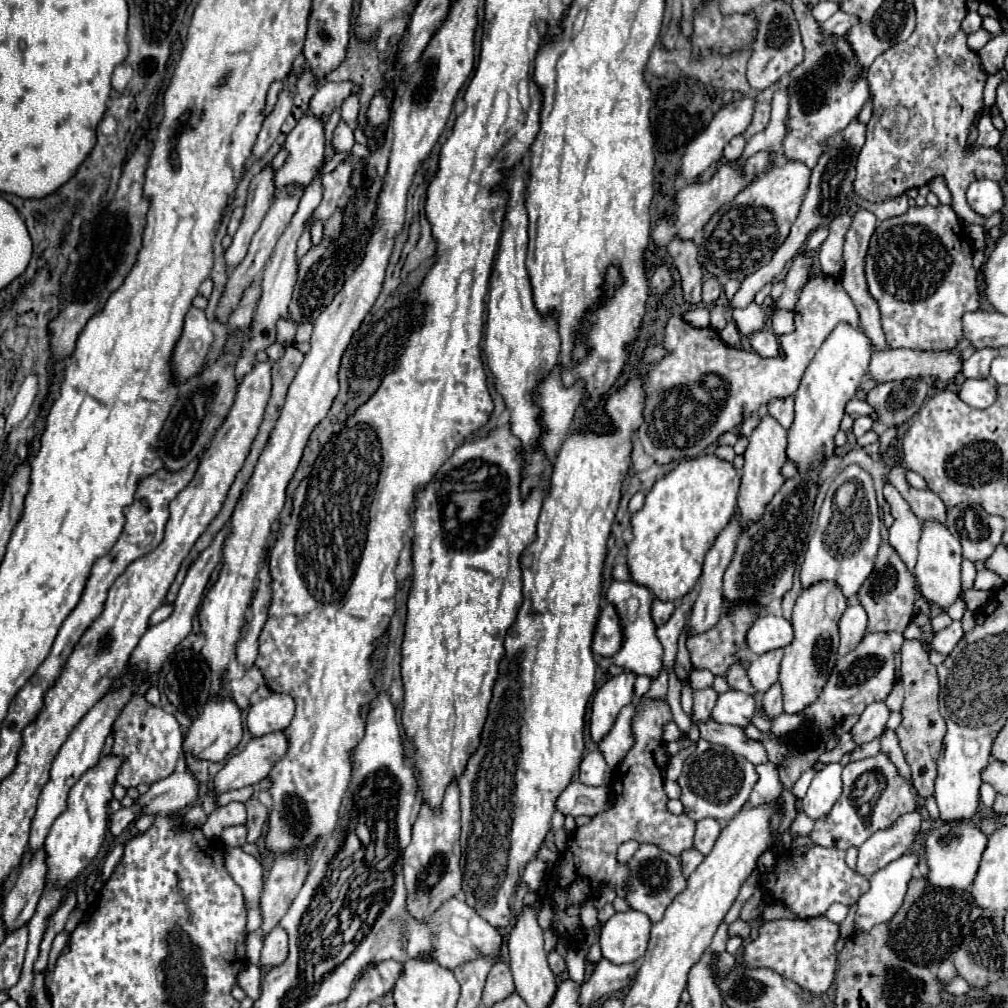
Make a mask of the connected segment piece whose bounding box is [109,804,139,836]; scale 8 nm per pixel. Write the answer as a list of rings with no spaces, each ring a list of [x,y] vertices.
[[[137,804],[113,812],[113,814],[109,816],[109,830],[111,830],[111,834],[113,834],[113,836],[119,836],[119,834],[129,826],[129,822],[131,822],[137,814],[139,814],[139,806],[137,806]]]

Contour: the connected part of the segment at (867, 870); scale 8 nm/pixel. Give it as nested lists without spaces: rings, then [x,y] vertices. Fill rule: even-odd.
[[[909,812],[897,818],[897,822],[889,830],[879,830],[877,834],[873,834],[859,846],[855,872],[869,878],[877,870],[885,868],[889,862],[901,858],[911,848],[915,836],[919,834],[919,828],[919,812]]]

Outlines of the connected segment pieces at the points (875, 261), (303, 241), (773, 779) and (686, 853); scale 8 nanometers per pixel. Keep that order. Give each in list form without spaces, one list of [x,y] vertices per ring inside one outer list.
[[[913,206],[905,214],[883,220],[871,238],[865,258],[865,278],[881,310],[881,324],[891,348],[947,350],[961,340],[961,314],[979,308],[977,272],[973,268],[971,240],[951,206]]]
[[[312,216],[309,218],[306,223],[305,230],[303,230],[303,234],[301,234],[301,238],[299,238],[299,242],[297,242],[297,262],[303,258],[303,254],[311,248],[311,240],[309,240],[309,225],[312,220]]]
[[[765,762],[765,764],[755,766],[755,772],[759,778],[757,778],[757,782],[751,790],[751,796],[745,804],[747,808],[757,808],[757,806],[765,806],[769,802],[775,802],[781,796],[781,792],[785,790],[785,786],[779,780],[777,766],[773,762]]]
[[[689,848],[689,850],[683,850],[681,852],[681,866],[683,866],[683,876],[689,876],[703,860],[703,854],[697,852],[695,848]]]

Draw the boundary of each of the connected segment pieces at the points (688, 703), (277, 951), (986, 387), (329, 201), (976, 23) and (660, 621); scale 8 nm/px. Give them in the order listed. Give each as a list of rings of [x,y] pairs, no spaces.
[[[681,680],[683,682],[683,688],[681,688],[681,706],[687,714],[691,714],[693,710],[693,690],[689,686],[689,680]]]
[[[275,926],[263,942],[261,950],[261,966],[277,966],[277,962],[285,962],[287,954],[287,934],[283,928]]]
[[[965,380],[957,396],[971,408],[989,408],[995,398],[995,384],[991,380]]]
[[[345,160],[341,162],[333,172],[323,174],[323,200],[319,204],[319,208],[315,210],[313,218],[321,218],[325,222],[325,218],[329,218],[329,214],[333,214],[333,210],[339,206],[343,192],[349,188],[349,178],[351,178],[351,164]]]
[[[967,12],[967,16],[963,18],[963,22],[961,22],[961,30],[965,32],[965,34],[971,34],[971,32],[977,32],[979,28],[981,28],[981,16],[977,14],[977,12]]]
[[[653,600],[653,610],[651,610],[651,614],[653,614],[655,626],[663,626],[663,624],[669,620],[669,616],[673,614],[673,610],[675,610],[675,604],[673,604],[673,602]]]

